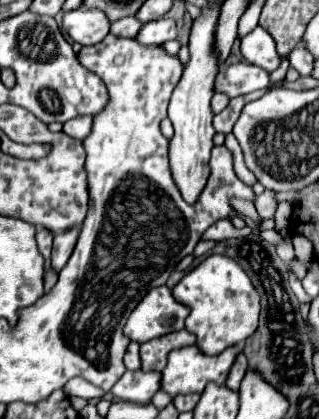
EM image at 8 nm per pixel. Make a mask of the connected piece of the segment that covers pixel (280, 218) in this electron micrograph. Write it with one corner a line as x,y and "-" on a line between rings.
290,202
279,203
277,210
274,214
274,220
276,223
275,229
281,229
284,226
288,225
289,218
292,214
292,205

